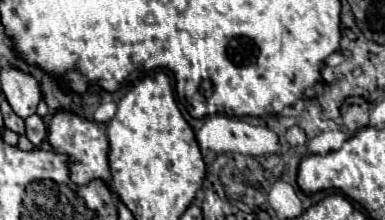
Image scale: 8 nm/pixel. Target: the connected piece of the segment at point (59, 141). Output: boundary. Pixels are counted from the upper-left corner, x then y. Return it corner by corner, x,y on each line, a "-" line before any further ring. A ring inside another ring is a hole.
56,113
50,121
48,141
54,147
54,151
70,155
70,173
78,185
88,183
92,179
104,179
106,183
110,183
106,125
94,123
88,119
80,119
78,115
72,115
72,113

